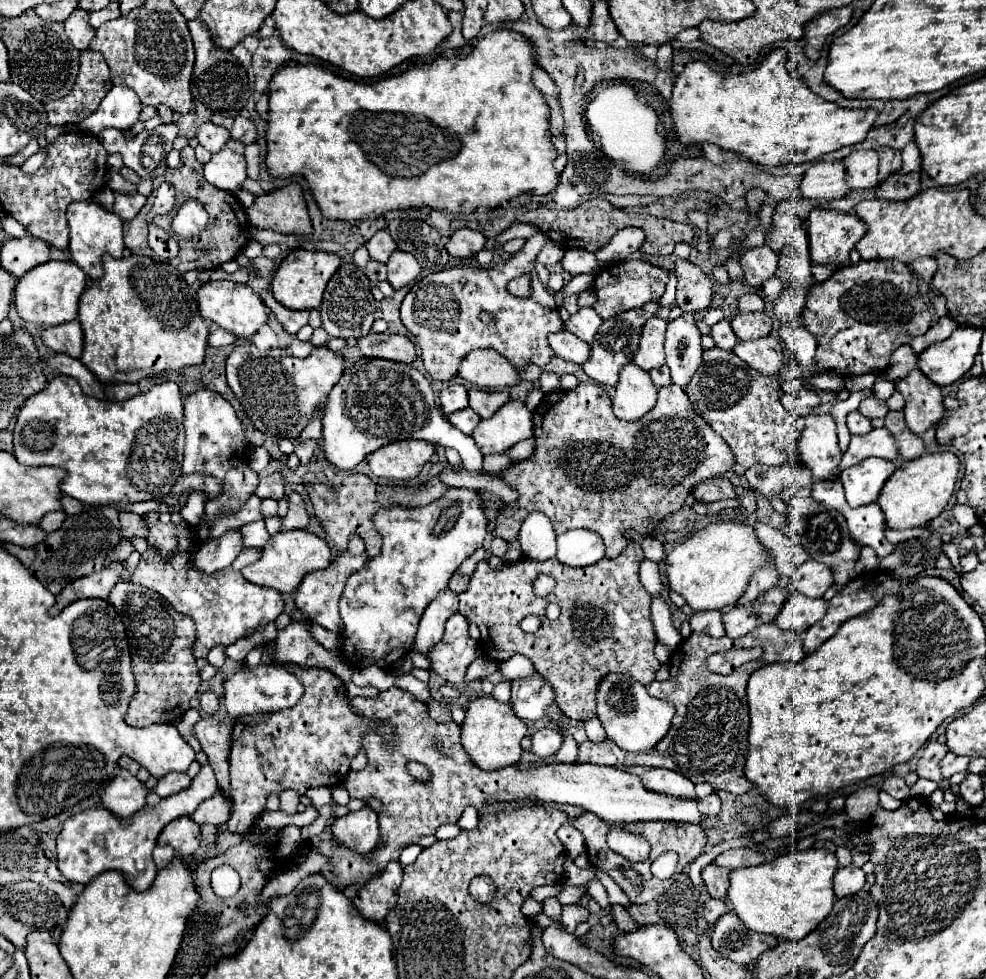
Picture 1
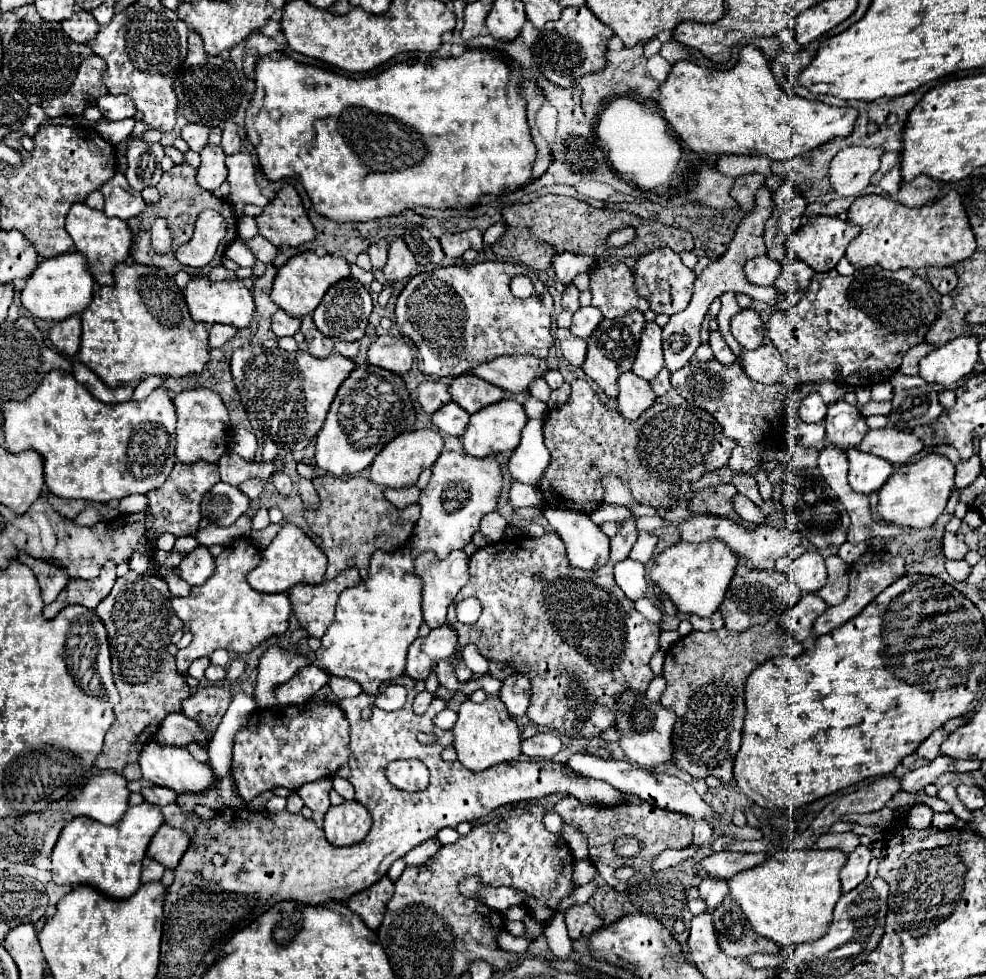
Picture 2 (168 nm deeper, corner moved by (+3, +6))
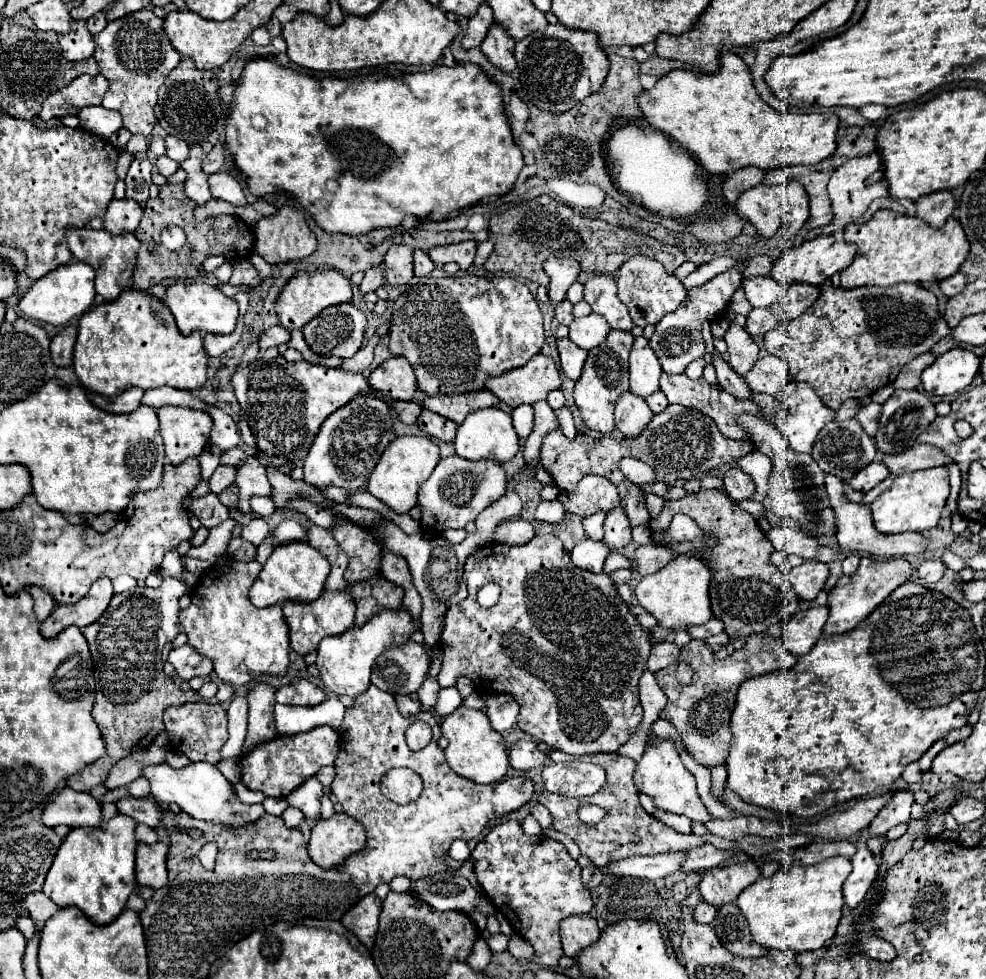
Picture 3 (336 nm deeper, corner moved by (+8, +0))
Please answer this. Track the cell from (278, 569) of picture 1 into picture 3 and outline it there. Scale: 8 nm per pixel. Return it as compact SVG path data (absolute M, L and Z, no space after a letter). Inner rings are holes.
M292 541L286 545L278 545L262 567L258 579L250 587L250 601L256 607L270 607L282 603L286 599L294 601L314 601L324 591L324 581L330 573L328 559L316 551L312 545L302 541Z

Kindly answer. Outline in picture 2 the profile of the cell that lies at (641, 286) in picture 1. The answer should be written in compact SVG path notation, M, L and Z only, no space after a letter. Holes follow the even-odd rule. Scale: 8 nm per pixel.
M603 263L597 265L591 273L591 295L593 307L603 311L603 317L617 319L629 311L649 311L649 303L637 295L633 271L625 263Z

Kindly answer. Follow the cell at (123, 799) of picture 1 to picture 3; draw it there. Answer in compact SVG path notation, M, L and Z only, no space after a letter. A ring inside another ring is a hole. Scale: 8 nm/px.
M62 787L44 807L42 823L48 827L96 827L102 823L102 803L86 791Z

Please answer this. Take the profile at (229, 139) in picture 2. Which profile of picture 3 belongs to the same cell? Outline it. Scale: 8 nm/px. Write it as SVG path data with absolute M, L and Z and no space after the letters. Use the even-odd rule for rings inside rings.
M216 143L214 149L208 153L208 157L204 159L204 171L208 175L212 175L212 173L220 171L222 165L224 165L224 145L222 143Z

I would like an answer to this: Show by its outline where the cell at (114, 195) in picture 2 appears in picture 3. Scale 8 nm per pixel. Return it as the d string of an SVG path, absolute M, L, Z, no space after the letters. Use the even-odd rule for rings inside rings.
M112 199L104 215L104 229L110 233L136 231L140 217L142 217L142 207L136 201Z

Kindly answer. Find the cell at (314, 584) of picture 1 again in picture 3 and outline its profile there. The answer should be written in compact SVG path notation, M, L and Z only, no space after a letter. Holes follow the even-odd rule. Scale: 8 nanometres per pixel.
M324 591L320 599L312 603L300 603L300 601L284 601L282 603L284 617L290 627L290 645L296 653L308 655L318 649L318 643L328 635L340 635L344 629L354 625L356 615L356 603L350 593L346 591Z

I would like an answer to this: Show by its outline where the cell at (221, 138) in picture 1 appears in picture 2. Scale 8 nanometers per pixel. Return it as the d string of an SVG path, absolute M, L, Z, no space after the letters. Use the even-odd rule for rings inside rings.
M185 125L181 129L181 139L189 145L191 151L201 151L201 147L207 145L207 137L209 137L209 129L205 125Z

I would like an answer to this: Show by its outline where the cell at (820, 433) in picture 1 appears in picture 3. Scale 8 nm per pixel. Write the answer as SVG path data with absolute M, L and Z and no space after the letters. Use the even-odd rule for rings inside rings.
M826 475L826 491L830 497L830 505L836 513L836 521L838 521L838 545L840 545L840 549L850 551L850 553L862 551L862 553L870 553L876 557L898 557L898 555L918 555L928 547L928 539L922 533L884 535L884 533L876 531L876 527L872 525L870 509L860 505L860 503L852 503L846 499L844 481L840 477Z

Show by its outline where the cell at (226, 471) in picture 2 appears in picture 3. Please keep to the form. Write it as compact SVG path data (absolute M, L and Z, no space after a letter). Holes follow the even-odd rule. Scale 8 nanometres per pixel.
M218 465L216 471L210 477L210 491L212 493L222 493L226 487L234 485L234 481L236 481L236 467Z

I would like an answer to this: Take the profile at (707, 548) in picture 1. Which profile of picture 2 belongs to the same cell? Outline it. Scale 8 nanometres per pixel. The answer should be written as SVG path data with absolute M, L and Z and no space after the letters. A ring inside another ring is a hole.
M717 539L703 541L703 543L679 541L673 547L665 549L655 559L653 567L649 569L649 577L665 595L669 595L669 599L673 601L673 605L677 607L679 613L709 617L723 603L725 591L731 583L737 563L739 561L737 561L735 553Z

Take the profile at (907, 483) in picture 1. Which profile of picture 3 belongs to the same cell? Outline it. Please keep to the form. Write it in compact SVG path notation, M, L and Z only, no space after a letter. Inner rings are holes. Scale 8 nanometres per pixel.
M944 465L930 467L924 471L902 473L894 479L894 483L884 493L880 493L880 497L876 501L870 503L874 527L880 533L928 531L928 529L936 527L936 523L940 521L948 495L950 495L950 483L948 483L948 469Z

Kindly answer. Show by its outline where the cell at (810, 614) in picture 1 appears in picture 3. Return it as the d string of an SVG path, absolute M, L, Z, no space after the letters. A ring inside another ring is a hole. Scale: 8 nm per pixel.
M810 607L806 611L798 611L782 626L784 647L794 655L806 655L820 639L826 619L828 607Z

